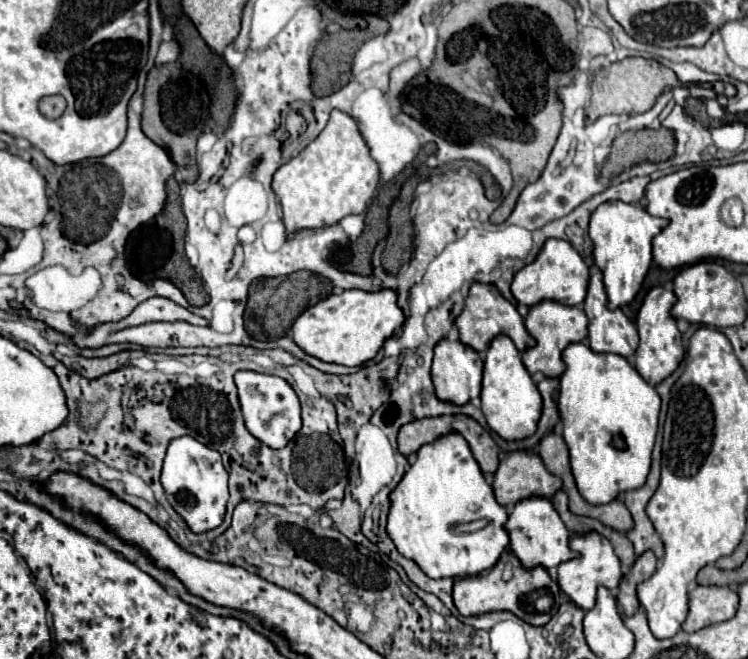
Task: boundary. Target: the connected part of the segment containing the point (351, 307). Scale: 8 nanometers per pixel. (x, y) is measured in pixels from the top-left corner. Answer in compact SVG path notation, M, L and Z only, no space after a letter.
M348 289L340 295L330 295L324 301L318 301L314 307L306 309L292 325L292 339L308 355L328 363L356 367L370 361L382 347L384 339L402 327L404 319L406 315L398 307L398 291Z

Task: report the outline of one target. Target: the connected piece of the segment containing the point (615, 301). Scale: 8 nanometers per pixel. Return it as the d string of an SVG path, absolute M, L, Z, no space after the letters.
M608 201L592 213L588 235L592 239L594 265L598 265L604 275L608 309L618 309L636 297L652 263L652 237L656 237L666 225L666 219L648 215L642 205L622 201Z

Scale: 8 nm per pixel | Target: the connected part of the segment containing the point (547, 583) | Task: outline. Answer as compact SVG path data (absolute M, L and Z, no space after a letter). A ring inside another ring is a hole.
M504 553L498 563L488 569L486 573L464 577L454 583L454 605L458 607L460 615L464 617L474 617L490 611L510 611L516 617L524 619L526 623L532 625L546 625L562 605L562 593L556 581L550 579L548 571L544 567L534 567L534 569L524 569L520 561L512 553ZM504 565L512 565L512 579L504 581L502 571Z

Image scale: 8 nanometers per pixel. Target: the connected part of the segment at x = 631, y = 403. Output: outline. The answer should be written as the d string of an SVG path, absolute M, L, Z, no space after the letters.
M584 343L562 351L566 371L560 377L558 411L576 487L590 505L606 505L618 495L640 489L650 471L658 429L660 397L620 355L594 353Z

